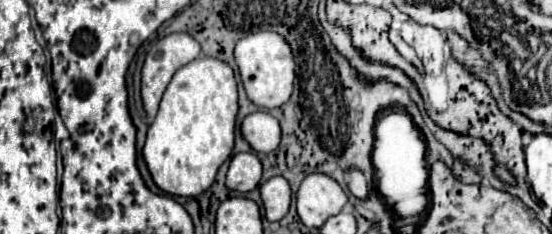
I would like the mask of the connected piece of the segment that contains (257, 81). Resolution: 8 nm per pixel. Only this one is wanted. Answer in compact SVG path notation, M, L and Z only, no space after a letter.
M258 31L252 35L246 35L242 41L234 47L236 65L240 69L240 77L246 89L246 95L252 103L264 109L274 109L284 105L294 89L294 59L288 43L282 39L282 35L274 31Z

